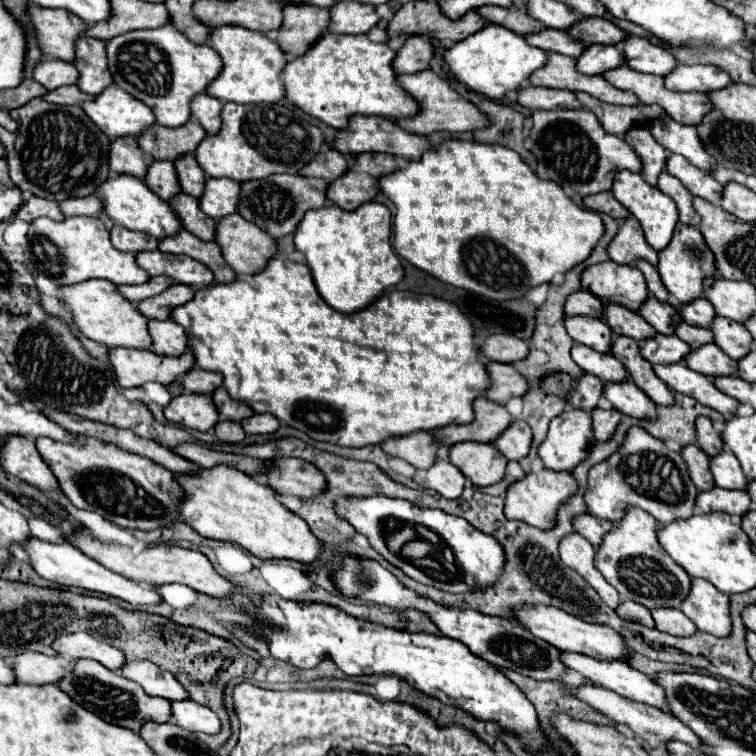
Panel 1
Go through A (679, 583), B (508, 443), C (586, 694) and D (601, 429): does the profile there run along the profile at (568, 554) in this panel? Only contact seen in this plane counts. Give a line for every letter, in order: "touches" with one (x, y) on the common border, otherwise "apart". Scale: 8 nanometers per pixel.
A: touches (604, 577)
B: apart
C: apart
D: apart

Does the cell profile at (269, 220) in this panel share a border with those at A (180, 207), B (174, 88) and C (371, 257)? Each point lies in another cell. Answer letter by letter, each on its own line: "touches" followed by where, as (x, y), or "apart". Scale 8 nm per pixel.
A: apart
B: apart
C: touches (305, 213)

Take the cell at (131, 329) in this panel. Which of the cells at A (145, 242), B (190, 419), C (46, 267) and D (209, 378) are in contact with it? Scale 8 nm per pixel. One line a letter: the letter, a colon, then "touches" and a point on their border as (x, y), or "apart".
A: apart
B: apart
C: touches (89, 279)
D: apart

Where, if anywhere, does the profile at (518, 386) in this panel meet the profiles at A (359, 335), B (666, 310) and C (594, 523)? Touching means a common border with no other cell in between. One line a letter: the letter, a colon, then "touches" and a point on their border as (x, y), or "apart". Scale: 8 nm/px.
A: touches (488, 377)
B: apart
C: apart

